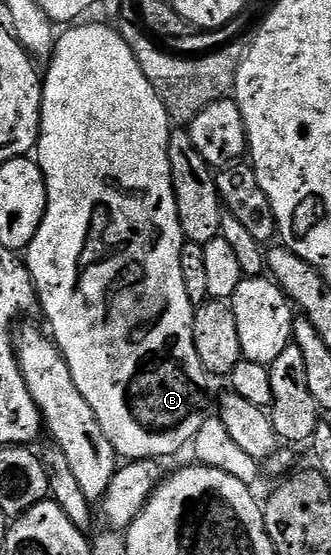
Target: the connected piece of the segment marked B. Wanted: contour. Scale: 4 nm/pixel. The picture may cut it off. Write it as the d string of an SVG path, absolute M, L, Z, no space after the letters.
M76 23L65 33L56 38L56 48L52 50L52 58L46 62L42 73L44 94L42 95L42 111L40 112L40 138L36 140L34 160L40 166L46 183L46 211L34 239L26 250L26 264L32 281L36 285L36 296L39 308L44 308L44 317L48 320L47 328L60 353L70 367L70 375L74 375L74 384L82 391L82 399L90 403L90 411L98 415L98 423L102 423L102 431L106 431L106 439L114 443L117 458L128 461L151 461L172 457L180 448L191 446L192 441L202 431L202 423L210 416L208 409L208 384L210 378L202 367L202 359L198 359L198 351L194 347L194 315L196 310L190 303L190 295L186 295L186 282L182 280L182 247L184 232L178 219L178 207L174 199L174 187L170 175L170 159L168 158L168 135L170 118L158 91L146 79L134 51L122 39L119 28L108 25L84 25Z

